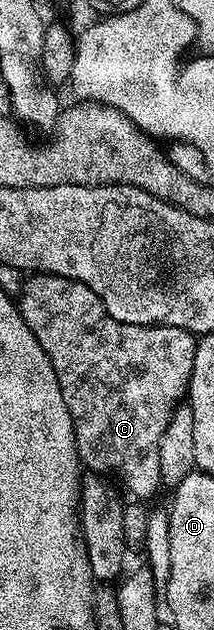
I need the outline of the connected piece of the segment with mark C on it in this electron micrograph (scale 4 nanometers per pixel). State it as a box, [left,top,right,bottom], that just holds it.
[16,274,198,501]

